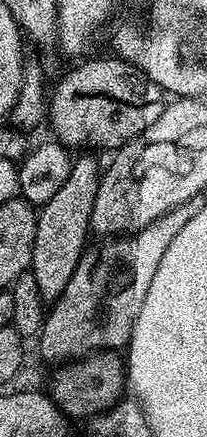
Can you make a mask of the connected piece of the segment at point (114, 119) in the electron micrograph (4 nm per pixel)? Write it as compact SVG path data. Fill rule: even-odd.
M85 60L64 73L54 93L49 93L48 124L50 120L53 139L70 150L117 150L160 118L167 97L159 84L139 74L125 60Z

